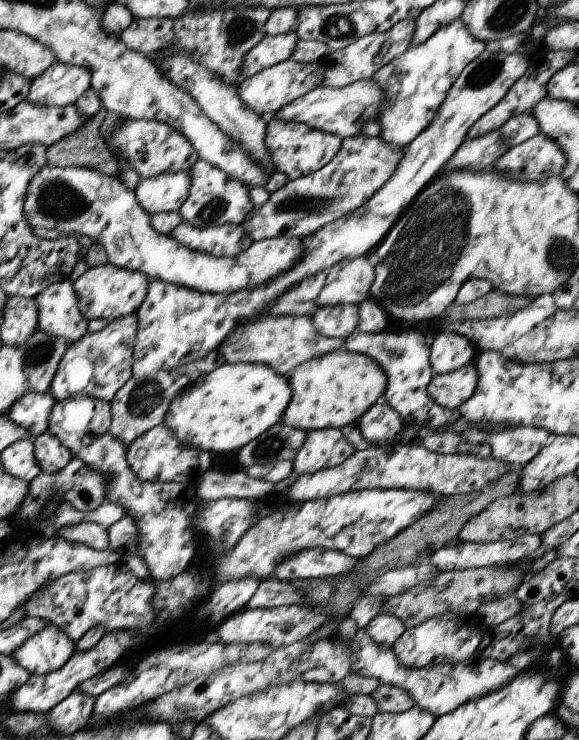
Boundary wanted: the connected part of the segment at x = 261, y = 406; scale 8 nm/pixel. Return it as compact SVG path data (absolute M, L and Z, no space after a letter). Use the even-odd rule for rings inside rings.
M224 363L220 368L197 378L187 385L171 402L165 414L165 427L170 427L185 445L212 455L224 454L242 448L257 436L281 422L284 411L292 400L293 388L287 375L281 375L266 363Z

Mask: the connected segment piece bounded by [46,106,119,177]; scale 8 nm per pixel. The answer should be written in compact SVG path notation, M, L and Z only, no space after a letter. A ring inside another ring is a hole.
M100 107L78 131L49 146L46 149L46 165L90 167L113 177L119 176L119 160L112 154L99 131L107 113L106 108Z

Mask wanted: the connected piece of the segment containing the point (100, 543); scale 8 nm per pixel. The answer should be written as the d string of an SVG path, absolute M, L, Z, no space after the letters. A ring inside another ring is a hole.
M70 520L70 525L63 526L58 537L69 541L87 544L89 547L103 551L109 548L109 532L101 524L86 522L78 525Z

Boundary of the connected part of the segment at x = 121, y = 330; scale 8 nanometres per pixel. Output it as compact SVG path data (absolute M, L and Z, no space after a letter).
M135 314L127 315L108 323L108 326L95 333L86 333L80 340L68 346L53 376L49 391L57 401L65 401L76 395L91 396L103 401L111 400L116 392L133 375L133 346L138 321Z

